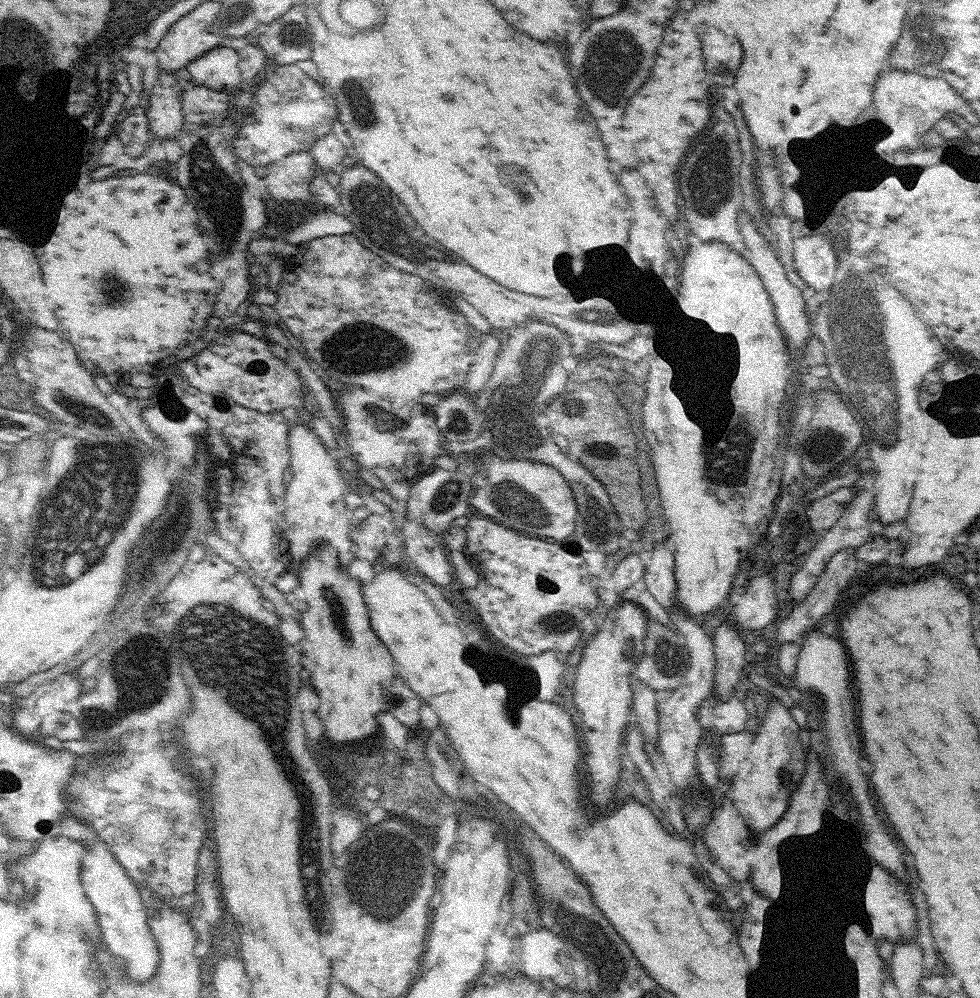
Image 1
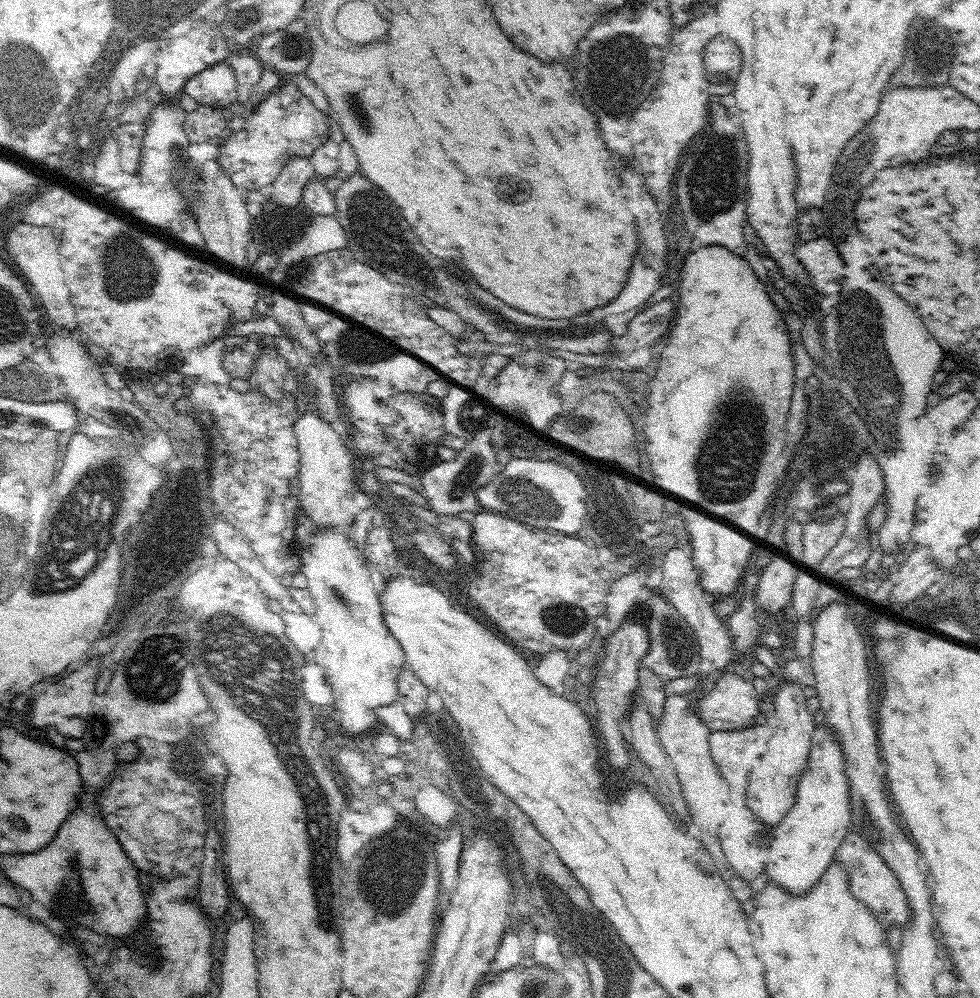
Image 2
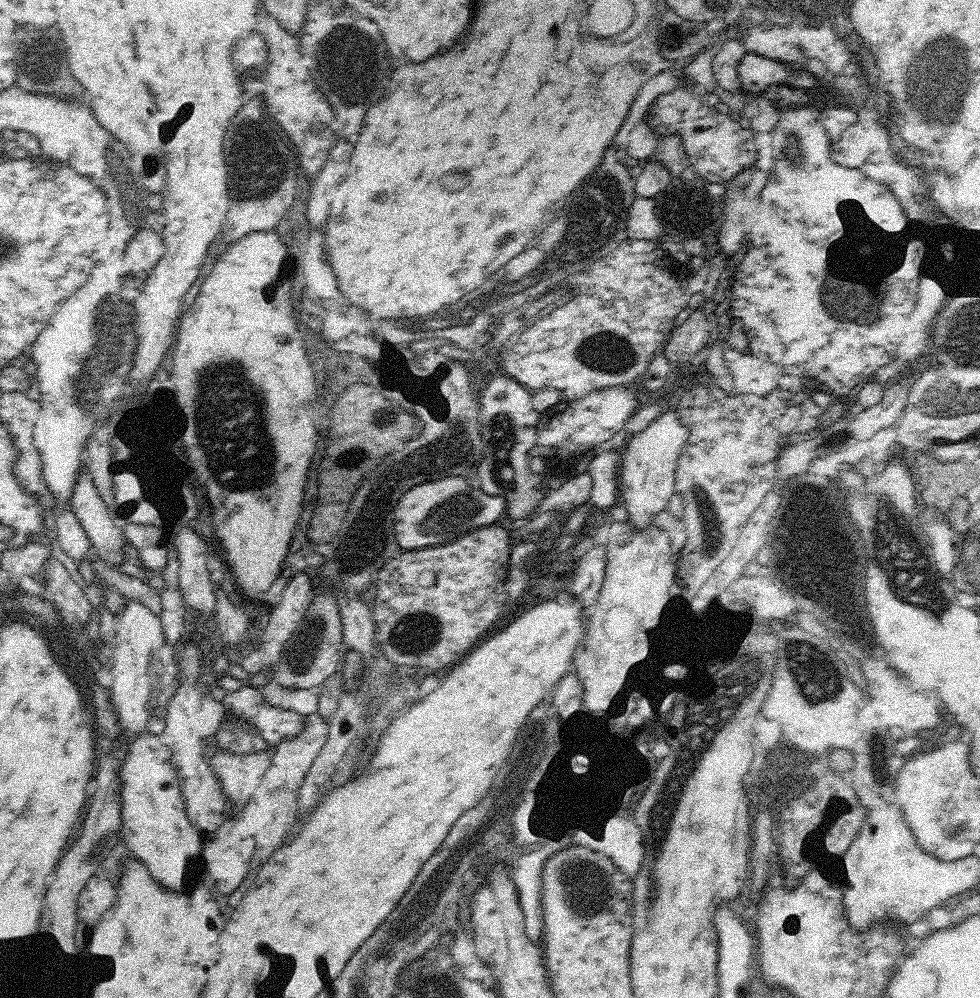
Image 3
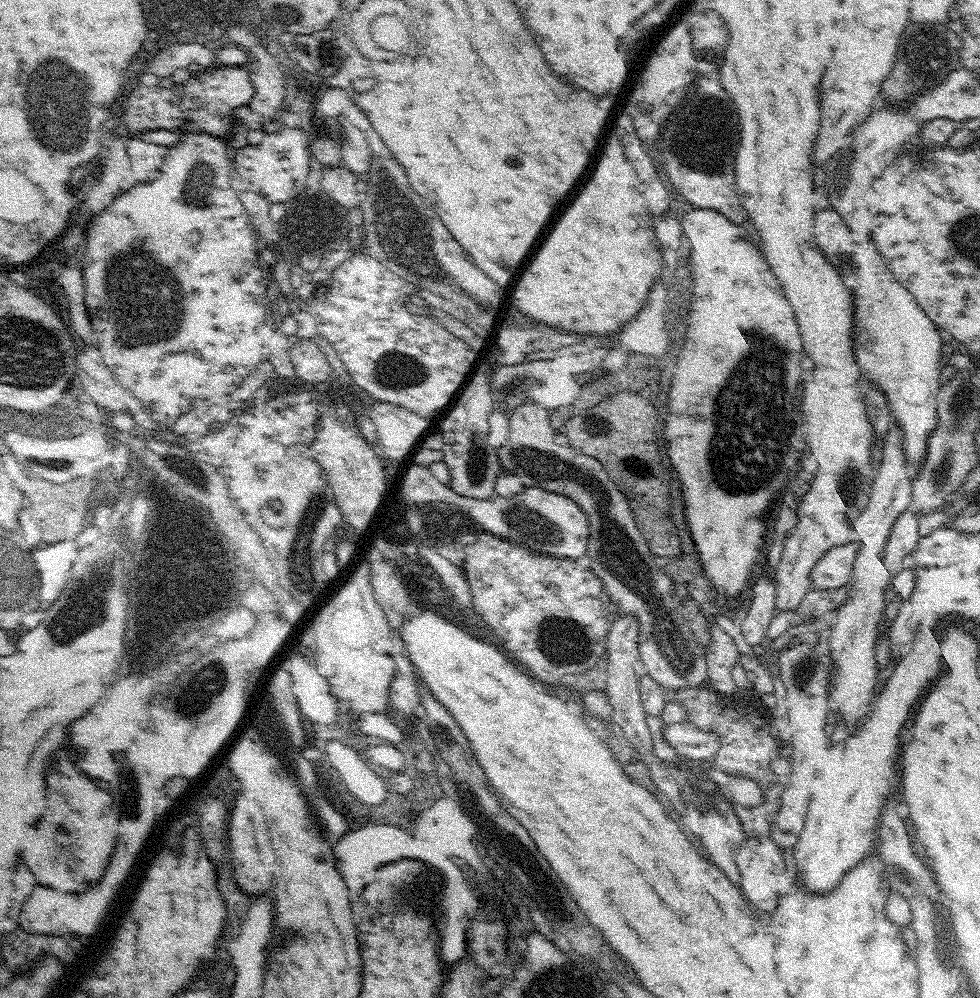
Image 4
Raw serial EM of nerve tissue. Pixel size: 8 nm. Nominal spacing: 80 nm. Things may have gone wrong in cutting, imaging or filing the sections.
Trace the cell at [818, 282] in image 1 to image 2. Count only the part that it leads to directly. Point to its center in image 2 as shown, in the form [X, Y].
[821, 257]

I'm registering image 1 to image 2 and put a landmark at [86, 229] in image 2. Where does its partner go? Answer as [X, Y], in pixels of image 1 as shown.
[76, 249]

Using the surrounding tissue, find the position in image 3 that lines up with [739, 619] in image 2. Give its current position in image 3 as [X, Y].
[246, 631]

